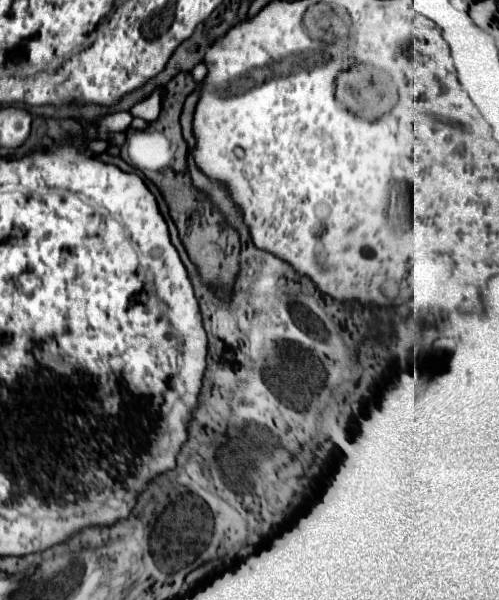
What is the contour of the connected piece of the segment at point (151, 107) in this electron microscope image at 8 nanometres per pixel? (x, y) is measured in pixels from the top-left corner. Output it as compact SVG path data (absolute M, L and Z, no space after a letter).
M158 86L153 93L141 101L140 104L136 104L131 109L131 114L134 117L139 117L147 122L155 121L161 111L161 86Z

